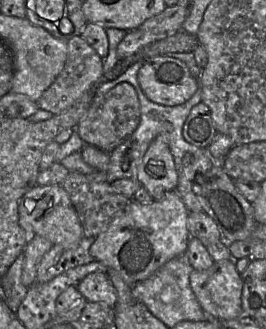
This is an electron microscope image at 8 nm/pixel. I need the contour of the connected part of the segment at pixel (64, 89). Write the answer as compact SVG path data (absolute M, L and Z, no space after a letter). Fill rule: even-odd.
M82 36L72 37L68 41L68 54L64 68L38 100L39 109L57 115L73 106L86 91L104 76L103 62L104 59Z

